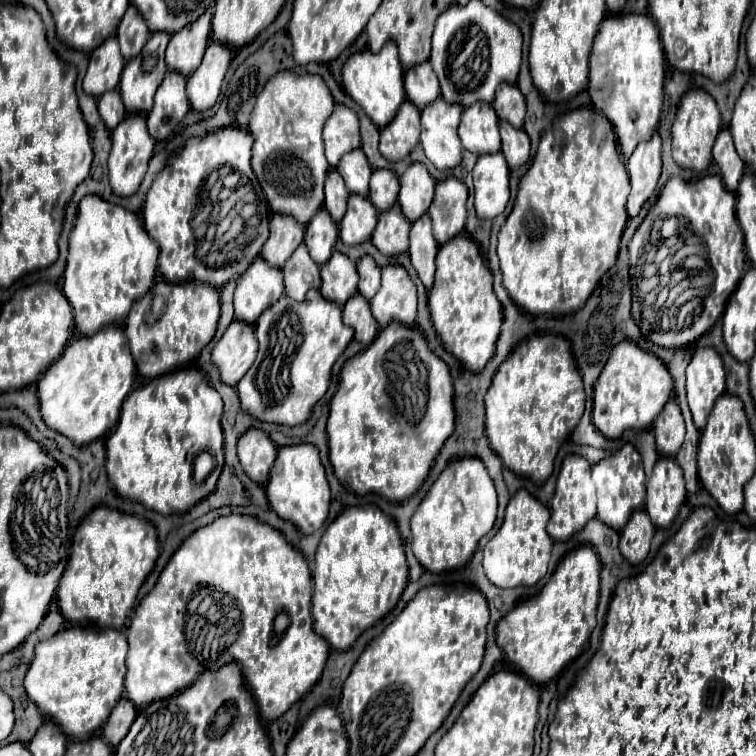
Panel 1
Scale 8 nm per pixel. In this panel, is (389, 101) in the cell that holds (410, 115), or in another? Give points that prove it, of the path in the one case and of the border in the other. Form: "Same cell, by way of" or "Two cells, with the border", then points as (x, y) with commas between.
Two cells, with the border (380, 130), (389, 126), (389, 123), (398, 113), (402, 102), (405, 102), (407, 99)

